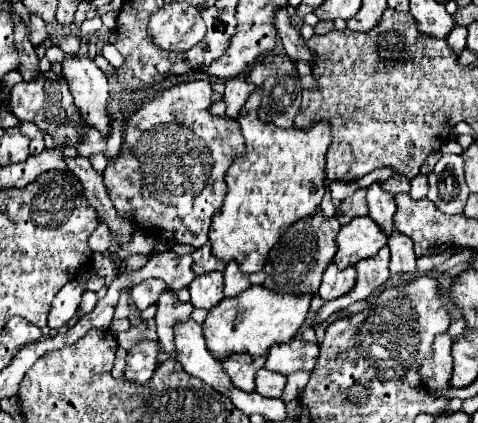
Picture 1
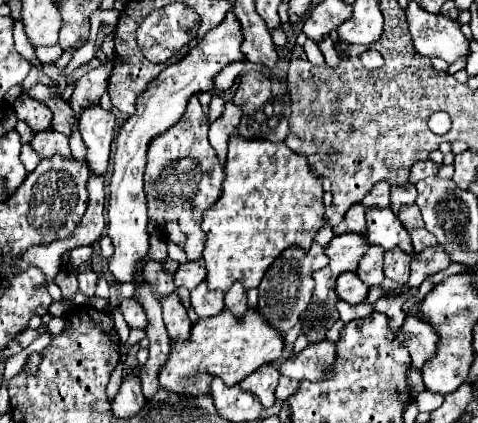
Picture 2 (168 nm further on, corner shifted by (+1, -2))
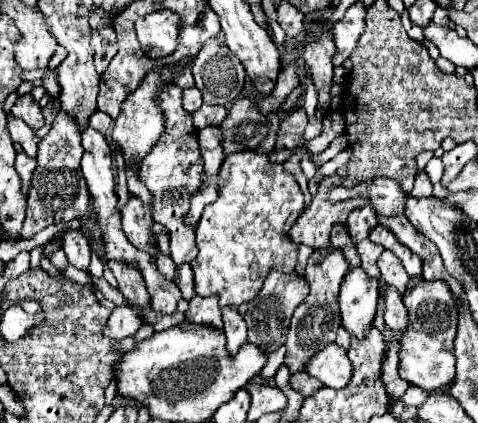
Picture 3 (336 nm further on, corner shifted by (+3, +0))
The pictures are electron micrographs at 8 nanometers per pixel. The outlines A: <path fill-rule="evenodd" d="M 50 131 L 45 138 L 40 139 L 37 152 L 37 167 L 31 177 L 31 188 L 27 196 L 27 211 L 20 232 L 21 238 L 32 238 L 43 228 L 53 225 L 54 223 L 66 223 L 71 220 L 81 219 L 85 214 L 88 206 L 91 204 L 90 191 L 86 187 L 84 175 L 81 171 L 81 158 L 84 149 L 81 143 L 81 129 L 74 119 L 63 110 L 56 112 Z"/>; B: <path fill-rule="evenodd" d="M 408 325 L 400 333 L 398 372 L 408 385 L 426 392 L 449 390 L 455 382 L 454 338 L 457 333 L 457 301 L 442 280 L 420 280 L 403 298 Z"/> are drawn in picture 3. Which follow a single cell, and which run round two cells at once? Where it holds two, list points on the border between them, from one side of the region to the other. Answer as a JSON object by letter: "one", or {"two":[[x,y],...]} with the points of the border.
{"A":"one","B":"one"}

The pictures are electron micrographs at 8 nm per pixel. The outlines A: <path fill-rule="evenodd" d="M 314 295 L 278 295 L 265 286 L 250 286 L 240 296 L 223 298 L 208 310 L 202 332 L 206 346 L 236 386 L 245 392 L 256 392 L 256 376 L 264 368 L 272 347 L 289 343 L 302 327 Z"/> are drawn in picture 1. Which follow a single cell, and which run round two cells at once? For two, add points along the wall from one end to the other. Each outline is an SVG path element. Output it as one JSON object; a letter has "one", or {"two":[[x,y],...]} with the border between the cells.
{"A":{"two":[[265,357],[250,355],[246,352],[237,352],[221,361]]}}

